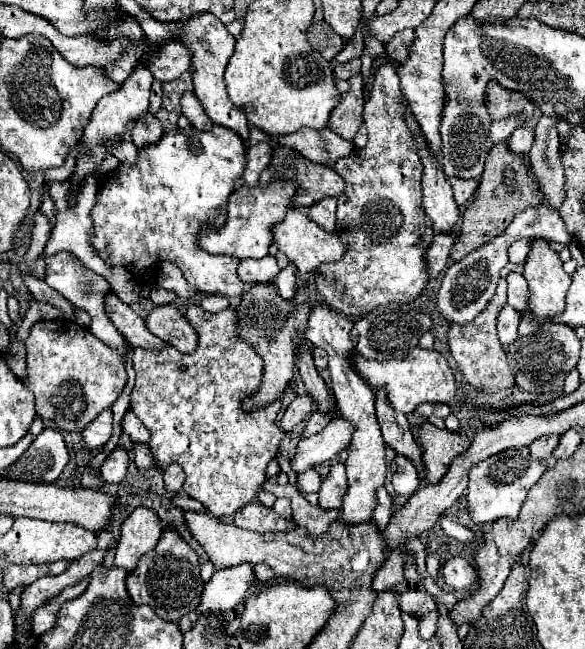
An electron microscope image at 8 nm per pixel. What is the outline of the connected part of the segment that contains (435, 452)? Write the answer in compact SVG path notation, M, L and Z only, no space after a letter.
M423 423L423 427L419 429L417 441L423 449L427 483L441 481L451 461L471 445L467 435L455 433L449 429L437 429L431 423Z

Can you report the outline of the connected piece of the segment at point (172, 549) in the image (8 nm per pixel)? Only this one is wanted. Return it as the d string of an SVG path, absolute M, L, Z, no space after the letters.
M165 531L157 547L139 561L133 573L127 575L125 587L135 605L149 605L161 619L177 623L183 615L193 613L197 601L201 601L201 565L195 551L175 531Z

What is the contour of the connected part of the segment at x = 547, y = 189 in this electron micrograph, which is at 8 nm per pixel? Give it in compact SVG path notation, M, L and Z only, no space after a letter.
M543 115L535 127L535 143L529 151L533 173L537 173L541 191L545 193L545 203L553 205L553 209L559 209L559 203L563 201L563 185L565 185L557 123L559 117Z

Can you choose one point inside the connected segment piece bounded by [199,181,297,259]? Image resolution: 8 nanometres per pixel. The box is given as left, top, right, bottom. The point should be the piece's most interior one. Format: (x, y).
(252, 211)

